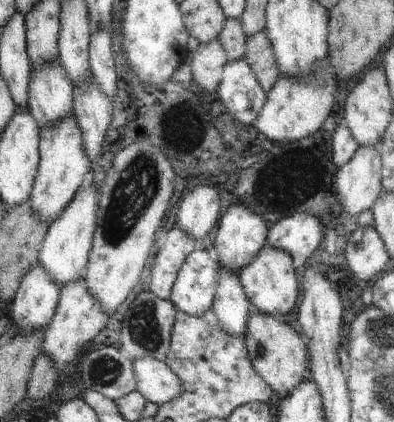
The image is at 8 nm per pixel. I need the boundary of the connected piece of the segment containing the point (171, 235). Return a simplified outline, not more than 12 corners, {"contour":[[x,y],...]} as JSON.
{"contour":[[176,225],[155,255],[146,288],[169,300],[181,267],[198,247]]}

